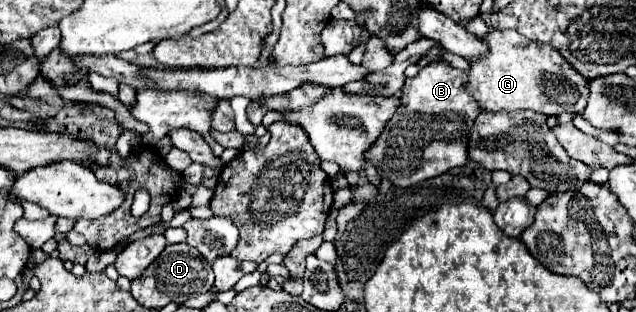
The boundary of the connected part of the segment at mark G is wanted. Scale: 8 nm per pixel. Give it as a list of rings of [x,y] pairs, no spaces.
[[[492,30],[484,42],[490,46],[490,54],[472,62],[468,72],[470,82],[466,84],[466,90],[470,90],[482,110],[534,110],[546,116],[558,116],[562,112],[582,112],[586,108],[590,80],[578,74],[554,46],[522,38],[522,34],[514,30]]]

